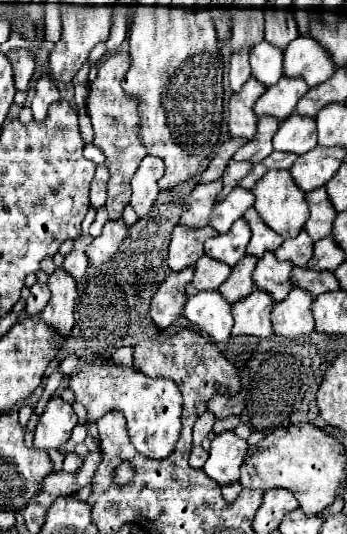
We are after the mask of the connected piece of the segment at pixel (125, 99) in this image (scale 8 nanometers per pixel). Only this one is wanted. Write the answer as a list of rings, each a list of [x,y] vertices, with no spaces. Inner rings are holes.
[[[116,52],[102,60],[98,68],[96,80],[90,84],[90,96],[88,96],[88,114],[94,124],[94,144],[104,152],[106,156],[106,168],[110,172],[108,180],[108,200],[106,208],[110,214],[110,220],[116,220],[122,216],[124,208],[130,202],[132,190],[130,190],[130,180],[132,174],[136,172],[138,164],[148,156],[144,150],[144,144],[140,142],[140,114],[138,114],[138,100],[128,96],[122,88],[122,78],[126,76],[130,68],[130,56],[124,52]]]

